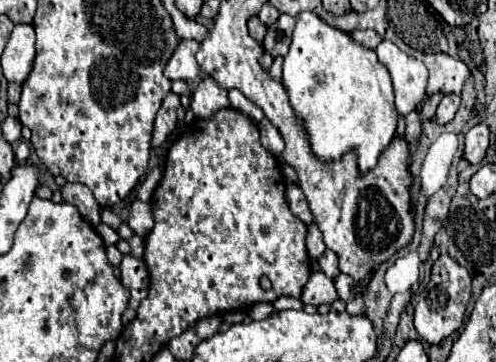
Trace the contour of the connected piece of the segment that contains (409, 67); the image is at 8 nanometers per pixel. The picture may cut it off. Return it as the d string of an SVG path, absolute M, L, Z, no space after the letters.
M383 41L377 49L379 61L389 69L395 89L395 107L401 115L417 109L419 103L425 99L427 87L427 67L405 55L397 45L391 41Z

